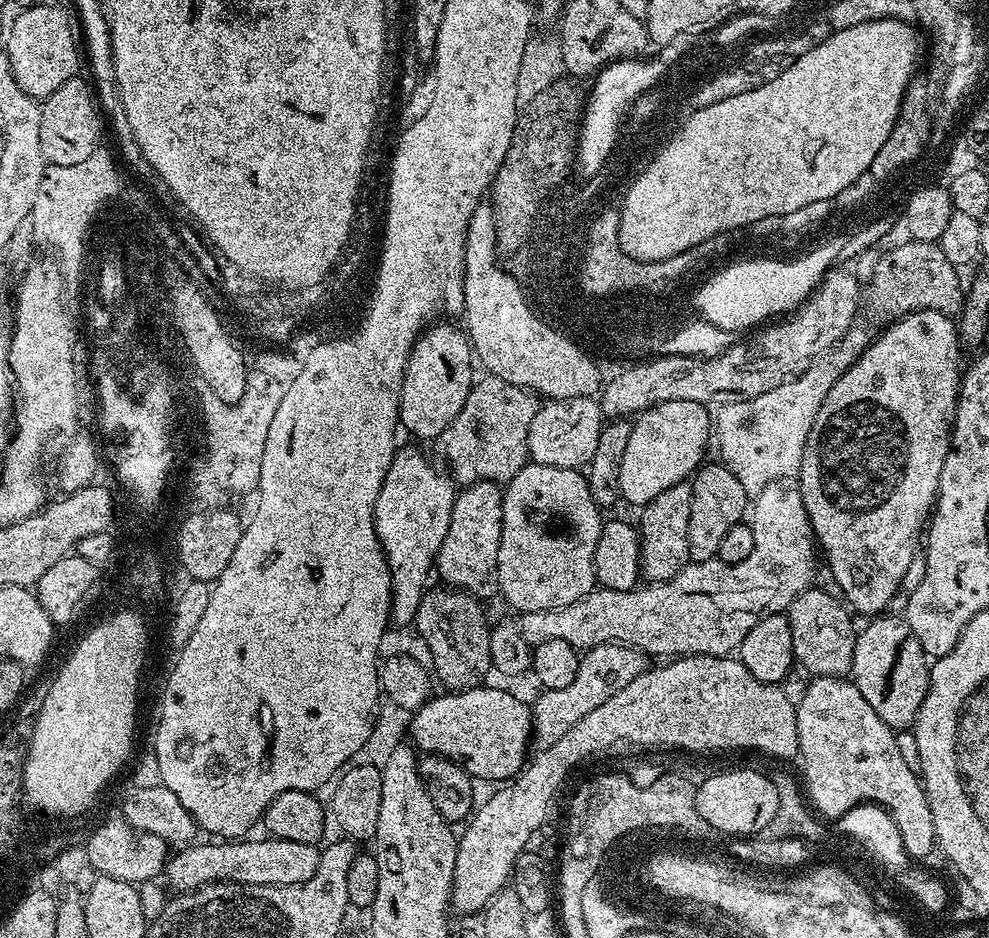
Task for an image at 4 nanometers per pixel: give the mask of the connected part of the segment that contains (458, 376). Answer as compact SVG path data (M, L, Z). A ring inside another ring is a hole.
M433 323L424 329L420 334L420 339L416 341L408 365L404 371L404 381L400 391L400 403L398 405L398 420L404 423L404 428L408 432L413 432L420 440L435 441L458 418L462 406L466 406L466 398L470 394L474 383L472 376L472 364L474 365L474 353L471 343L463 327L455 328L452 324Z

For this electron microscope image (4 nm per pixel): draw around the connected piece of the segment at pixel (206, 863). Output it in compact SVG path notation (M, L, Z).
M252 838L212 842L216 844L198 842L181 847L169 857L164 871L165 877L168 876L169 882L178 892L195 890L206 884L222 881L285 888L291 884L301 884L314 878L320 865L321 849L317 845L275 838L248 839Z

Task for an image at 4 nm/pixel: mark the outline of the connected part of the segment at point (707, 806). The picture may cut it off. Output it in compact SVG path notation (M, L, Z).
M736 768L733 772L720 772L717 776L708 776L696 788L696 810L701 821L720 832L729 832L729 837L746 838L751 833L761 831L774 818L778 807L778 792L768 774L755 772L752 768Z

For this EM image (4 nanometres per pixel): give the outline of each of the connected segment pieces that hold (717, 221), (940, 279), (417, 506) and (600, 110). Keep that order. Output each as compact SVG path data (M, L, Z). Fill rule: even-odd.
M871 21L829 31L830 34L824 41L816 42L811 50L803 55L800 65L794 65L791 70L784 70L783 76L776 79L776 84L769 84L765 79L758 86L759 92L746 90L744 96L734 94L734 98L722 98L718 107L707 108L701 116L690 118L687 130L682 132L678 139L672 140L672 144L668 144L668 152L664 152L664 156L660 156L656 164L651 164L649 172L642 174L641 180L632 188L623 222L624 248L630 253L630 258L652 263L675 256L683 257L691 248L699 249L706 236L714 238L712 232L715 232L715 228L728 228L730 222L757 220L760 214L767 212L783 212L787 218L792 218L798 208L810 205L810 198L826 196L831 202L835 201L860 175L871 169L875 156L882 150L899 118L901 100L917 75L916 63L920 60L920 36L916 32L917 29L912 24L903 28L890 22L882 22L876 26Z
M905 240L890 249L876 264L865 289L862 302L872 324L887 325L907 313L919 309L936 309L954 316L963 304L963 287L958 278L959 271L942 253L935 241Z
M403 448L392 457L372 515L376 519L376 536L392 575L390 620L393 625L411 625L416 619L418 606L430 584L428 575L434 572L442 538L446 538L446 530L450 530L458 491L451 475L443 467L435 468L426 453L416 448Z
M649 57L619 60L595 75L594 86L591 85L589 89L588 101L580 122L579 134L579 138L584 138L584 158L588 158L588 172L594 172L596 166L601 164L606 156L614 138L620 108L625 107L634 94L642 92L642 88L652 84L658 78L658 72L660 72L660 62L658 60L654 62Z

